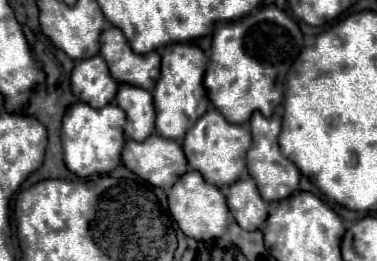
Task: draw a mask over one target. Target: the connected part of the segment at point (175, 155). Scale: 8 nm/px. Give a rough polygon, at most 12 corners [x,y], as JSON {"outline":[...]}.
{"outline":[[127,140],[125,166],[159,188],[187,172],[175,140]]}

